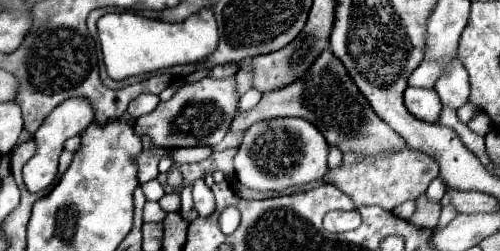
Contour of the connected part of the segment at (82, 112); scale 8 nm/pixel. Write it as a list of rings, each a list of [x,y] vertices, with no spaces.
[[[71,97],[65,99],[45,121],[43,125],[37,129],[35,139],[37,139],[37,155],[33,159],[29,159],[23,166],[23,181],[28,191],[37,193],[48,188],[57,175],[57,159],[63,151],[63,143],[73,137],[79,135],[91,121],[95,119],[95,109],[91,105],[89,99],[85,97]]]

